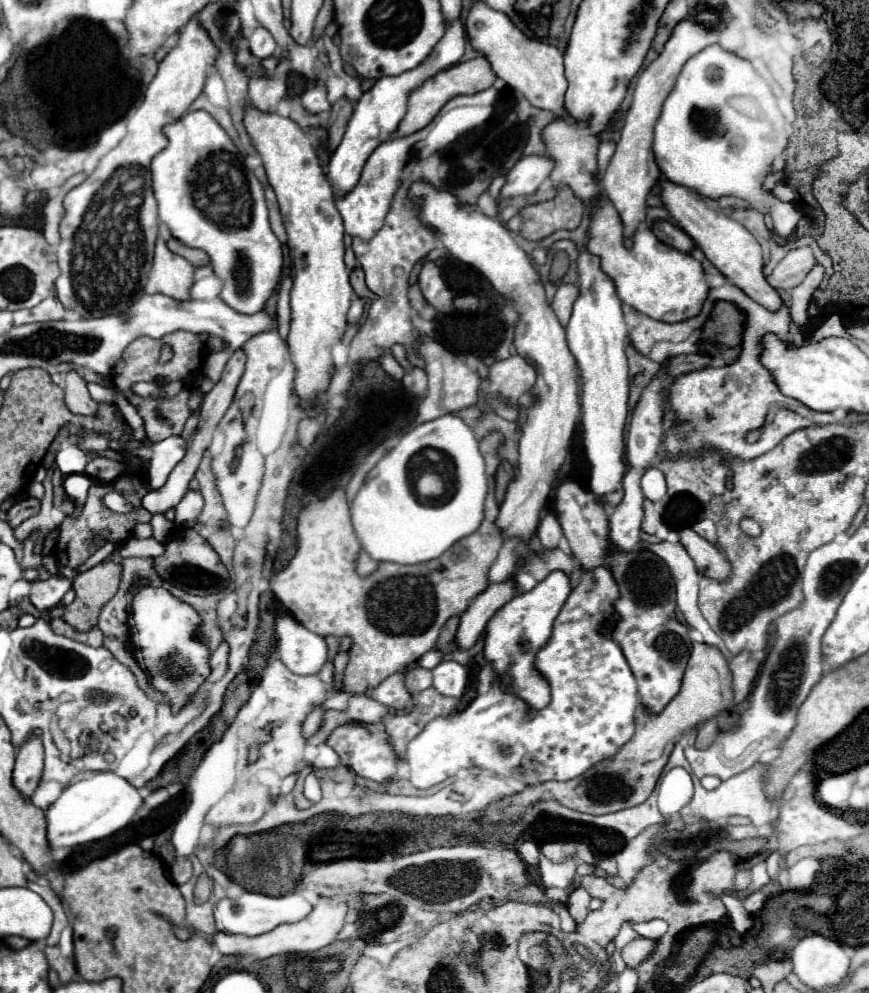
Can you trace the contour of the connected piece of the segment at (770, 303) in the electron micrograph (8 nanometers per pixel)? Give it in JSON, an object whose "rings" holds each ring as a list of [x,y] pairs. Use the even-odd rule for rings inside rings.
{"rings":[[[657,179],[657,185],[661,189],[661,201],[665,209],[669,211],[669,215],[701,247],[705,257],[729,279],[729,283],[743,289],[751,299],[755,299],[769,311],[777,311],[783,305],[783,301],[779,293],[773,287],[769,287],[769,283],[765,281],[765,275],[761,273],[763,257],[761,257],[761,247],[755,241],[755,237],[741,223],[727,217],[717,201],[705,199],[697,195],[693,189],[681,187],[677,183],[669,183],[667,179],[663,181]]]}

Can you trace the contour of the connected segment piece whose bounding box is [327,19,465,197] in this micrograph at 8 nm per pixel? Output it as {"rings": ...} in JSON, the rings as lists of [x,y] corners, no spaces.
{"rings":[[[457,19],[457,23],[453,23],[453,27],[447,27],[445,35],[441,37],[441,41],[433,47],[431,55],[419,63],[415,69],[405,71],[397,77],[381,77],[369,91],[365,91],[361,95],[361,99],[355,105],[355,111],[347,123],[347,131],[343,135],[341,145],[335,149],[335,153],[331,155],[329,167],[327,167],[327,177],[335,187],[335,197],[345,195],[347,191],[351,191],[363,171],[365,161],[369,159],[369,155],[375,151],[377,145],[381,145],[383,141],[387,141],[399,127],[399,121],[405,117],[407,113],[407,99],[409,95],[421,87],[427,79],[431,79],[433,75],[437,75],[439,71],[455,65],[461,61],[465,51],[465,29],[461,19]]]}

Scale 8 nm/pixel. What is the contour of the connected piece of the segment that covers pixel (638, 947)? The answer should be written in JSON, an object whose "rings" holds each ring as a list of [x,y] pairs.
{"rings":[[[633,939],[629,945],[623,947],[621,951],[621,957],[623,961],[629,965],[629,967],[637,967],[643,959],[647,959],[655,949],[655,941],[653,939]]]}

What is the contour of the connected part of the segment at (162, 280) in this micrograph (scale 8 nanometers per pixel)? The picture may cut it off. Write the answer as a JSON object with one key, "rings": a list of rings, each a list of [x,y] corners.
{"rings":[[[157,237],[155,243],[155,259],[149,273],[149,279],[145,283],[147,293],[165,293],[173,299],[189,299],[189,289],[193,285],[193,273],[195,267],[183,259],[181,255],[175,255],[167,249],[165,241]]]}

